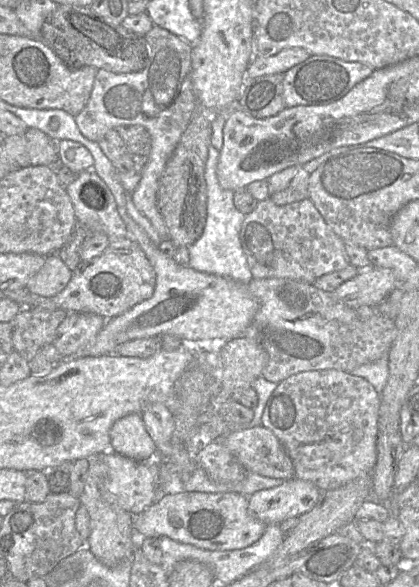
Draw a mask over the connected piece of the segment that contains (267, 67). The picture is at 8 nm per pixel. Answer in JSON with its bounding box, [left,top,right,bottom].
[246,47,311,79]

